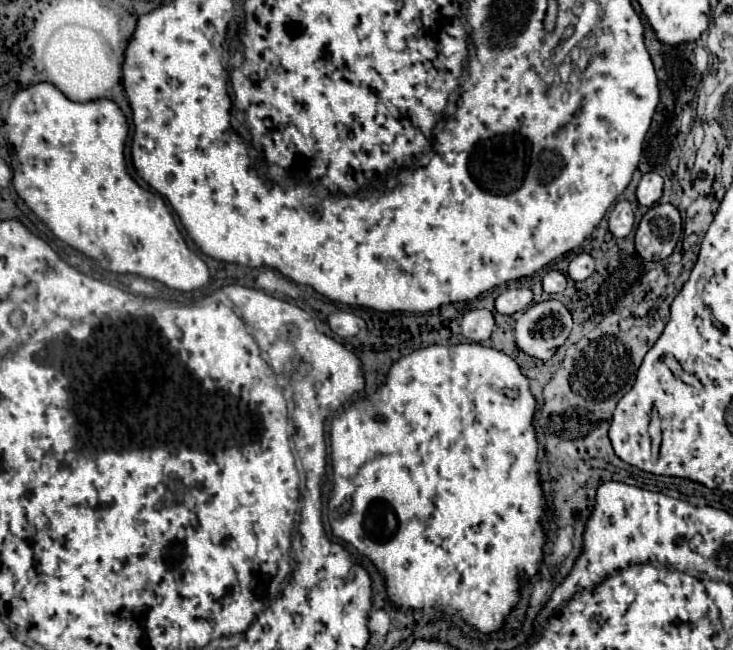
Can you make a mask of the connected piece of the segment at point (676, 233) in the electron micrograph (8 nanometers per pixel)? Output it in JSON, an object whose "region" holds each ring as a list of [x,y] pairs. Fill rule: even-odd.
{"region":[[[654,204],[636,230],[636,252],[644,260],[664,260],[682,234],[680,212],[672,204]]]}

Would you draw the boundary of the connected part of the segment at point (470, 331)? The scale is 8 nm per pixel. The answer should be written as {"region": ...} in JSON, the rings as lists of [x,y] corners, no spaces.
{"region":[[[470,310],[464,314],[460,328],[462,336],[470,342],[484,342],[494,330],[494,316],[488,310]]]}

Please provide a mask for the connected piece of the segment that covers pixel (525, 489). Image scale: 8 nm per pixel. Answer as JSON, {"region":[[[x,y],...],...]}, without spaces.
{"region":[[[456,344],[456,346],[428,346],[416,350],[392,364],[388,380],[366,400],[360,400],[346,408],[330,426],[332,444],[332,466],[334,466],[334,488],[328,502],[328,522],[336,538],[350,542],[360,554],[370,558],[374,566],[386,576],[386,590],[390,600],[398,608],[432,608],[442,606],[452,612],[462,612],[474,628],[480,632],[494,632],[502,626],[504,618],[518,602],[518,574],[526,572],[534,576],[540,566],[544,530],[540,518],[544,514],[544,498],[538,482],[538,440],[532,426],[536,412],[536,400],[530,394],[528,380],[520,372],[520,366],[506,354],[486,348],[482,344]]]}

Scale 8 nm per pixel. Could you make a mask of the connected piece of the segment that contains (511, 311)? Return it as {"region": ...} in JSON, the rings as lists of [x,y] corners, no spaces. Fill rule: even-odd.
{"region":[[[528,288],[506,290],[496,298],[496,312],[514,316],[514,314],[526,310],[530,306],[530,302],[532,302],[532,292]]]}

